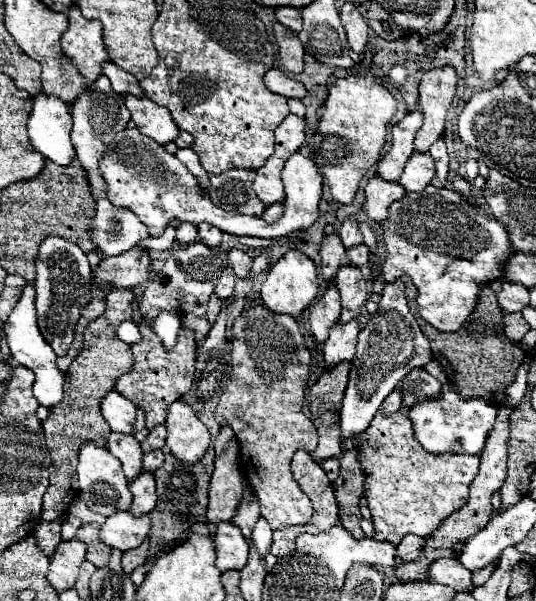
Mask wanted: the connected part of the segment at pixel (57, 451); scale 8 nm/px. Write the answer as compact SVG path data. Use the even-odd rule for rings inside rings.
M111 290L107 296L107 310L101 314L101 318L95 318L87 324L83 332L83 348L79 356L71 362L69 370L65 372L65 384L63 384L63 400L49 410L49 418L43 422L43 432L47 438L47 448L51 454L51 484L43 496L43 510L41 520L43 522L55 522L65 516L71 502L79 496L79 486L75 480L75 468L77 468L77 454L81 444L95 442L97 446L105 446L111 430L105 418L101 418L99 402L101 398L113 390L113 382L117 376L125 374L133 366L133 354L129 350L129 344L121 342L115 334L115 328L123 320L131 320L131 302L135 300L131 290Z

